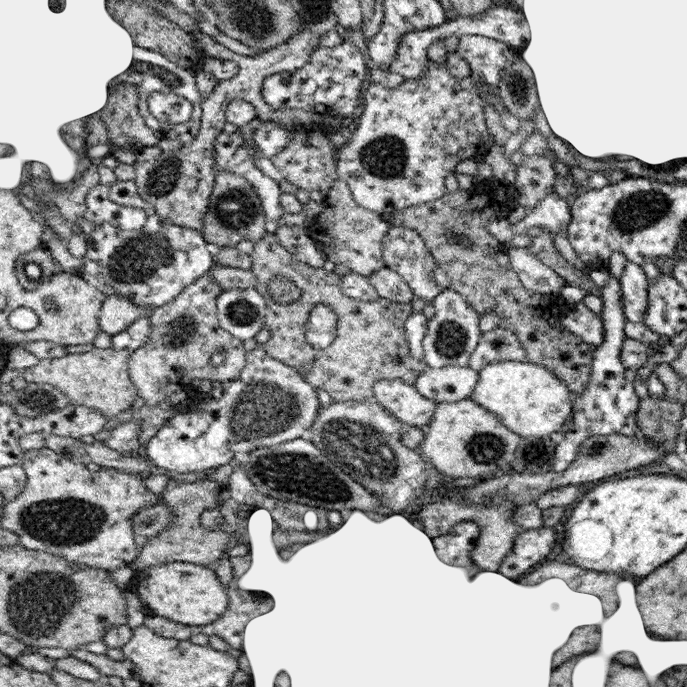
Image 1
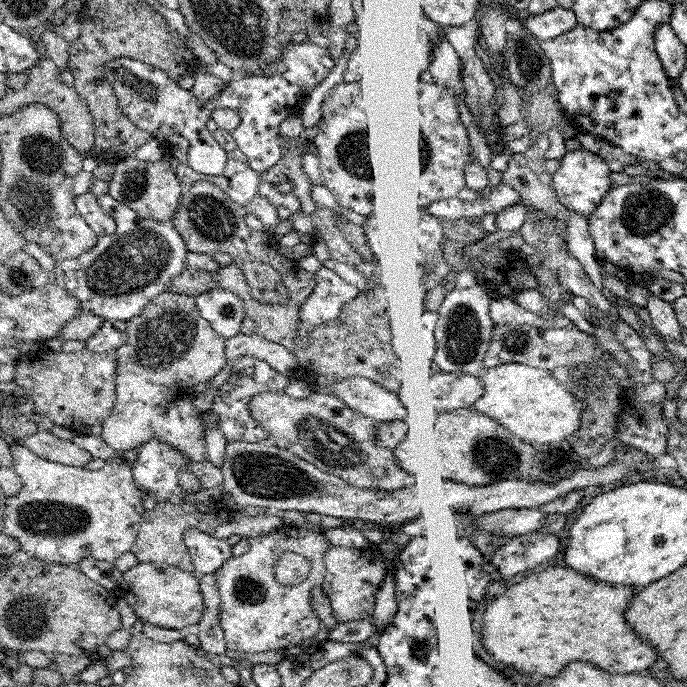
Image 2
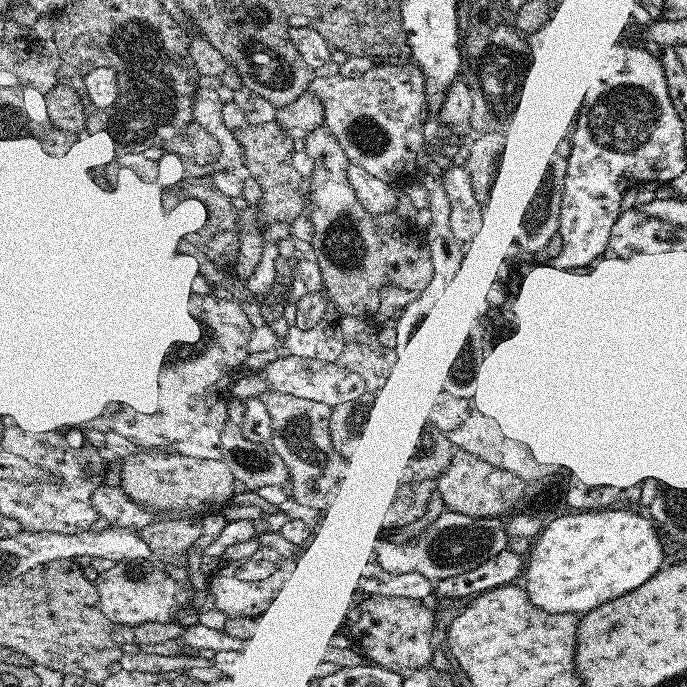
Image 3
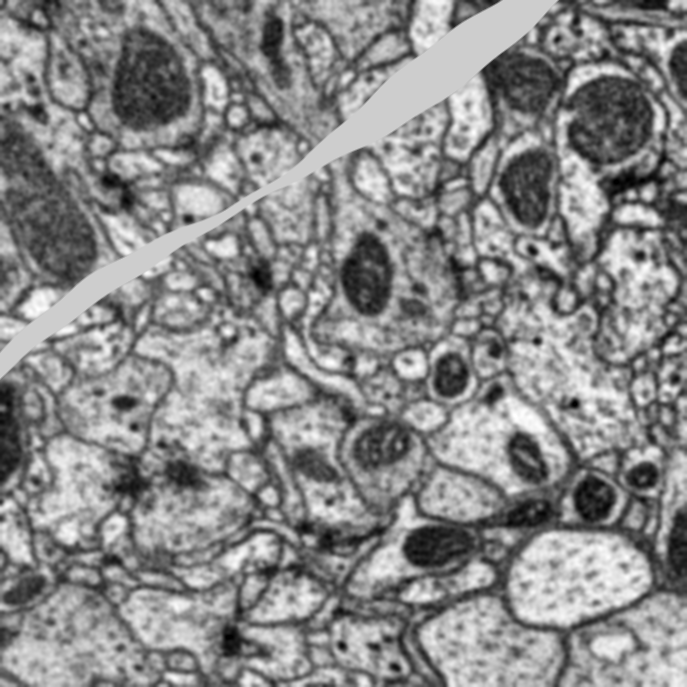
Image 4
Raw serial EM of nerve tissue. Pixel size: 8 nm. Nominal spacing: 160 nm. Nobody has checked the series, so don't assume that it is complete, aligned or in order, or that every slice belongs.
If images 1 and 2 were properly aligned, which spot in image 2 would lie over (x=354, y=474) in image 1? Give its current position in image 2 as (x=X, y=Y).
(x=341, y=475)

